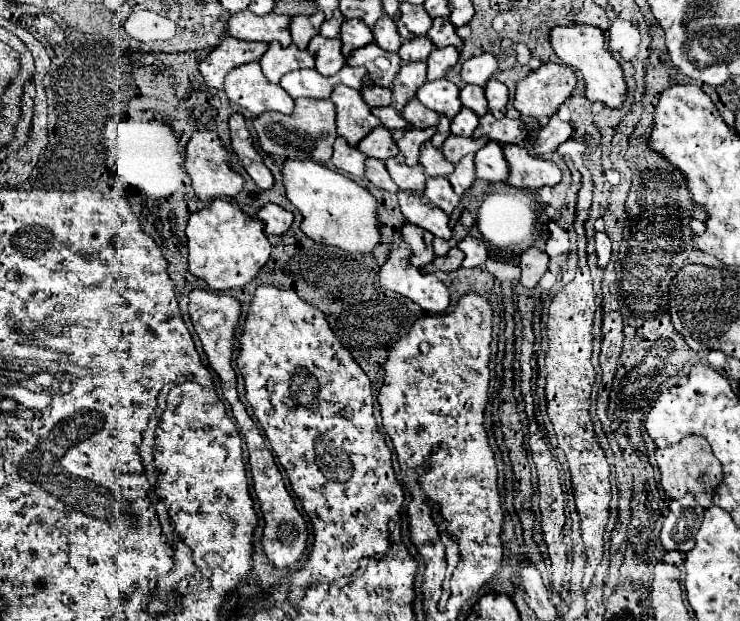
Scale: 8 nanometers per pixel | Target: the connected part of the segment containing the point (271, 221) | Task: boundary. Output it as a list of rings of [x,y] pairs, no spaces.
[[[267,203],[265,207],[259,209],[257,219],[261,223],[265,223],[267,235],[283,235],[293,223],[293,213],[275,205],[275,203]]]

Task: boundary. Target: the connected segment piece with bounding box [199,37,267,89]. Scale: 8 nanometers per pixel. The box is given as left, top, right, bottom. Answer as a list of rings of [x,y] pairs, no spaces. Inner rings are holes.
[[[225,37],[201,63],[199,73],[205,79],[207,87],[221,89],[225,73],[233,67],[259,61],[261,55],[267,51],[267,43],[255,41],[237,41],[233,37]]]

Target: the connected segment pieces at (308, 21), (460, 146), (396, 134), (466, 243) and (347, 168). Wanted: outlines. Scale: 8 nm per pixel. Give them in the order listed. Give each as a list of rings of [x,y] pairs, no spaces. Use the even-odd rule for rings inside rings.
[[[321,11],[313,13],[313,15],[309,15],[309,17],[303,17],[303,15],[291,17],[289,31],[291,31],[293,43],[295,43],[299,49],[307,49],[309,41],[313,39],[313,35],[319,33],[319,27],[321,27],[323,21],[325,21],[325,15],[323,15]]]
[[[449,135],[447,141],[443,143],[441,151],[443,151],[443,155],[445,155],[447,161],[457,163],[467,153],[477,153],[483,145],[487,145],[487,141],[489,139],[485,139],[485,137],[473,139],[473,137],[455,137],[455,135]]]
[[[427,127],[427,129],[397,129],[393,131],[393,139],[399,147],[399,151],[405,157],[405,163],[415,165],[419,159],[419,147],[421,143],[429,141],[435,133],[435,127]]]
[[[467,235],[457,247],[465,253],[461,267],[477,267],[477,265],[483,265],[487,259],[487,249],[485,249],[485,243],[481,239]]]
[[[343,137],[335,139],[335,153],[331,157],[331,163],[339,171],[349,173],[353,177],[363,177],[363,173],[365,173],[365,165],[363,165],[365,159],[367,159],[367,155],[363,155],[357,147],[347,145]]]

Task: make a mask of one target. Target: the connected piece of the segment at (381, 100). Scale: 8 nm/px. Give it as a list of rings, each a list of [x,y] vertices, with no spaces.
[[[367,77],[363,79],[363,87],[361,87],[361,95],[365,99],[365,103],[369,107],[383,107],[383,105],[391,105],[391,89],[383,89],[373,85]]]

